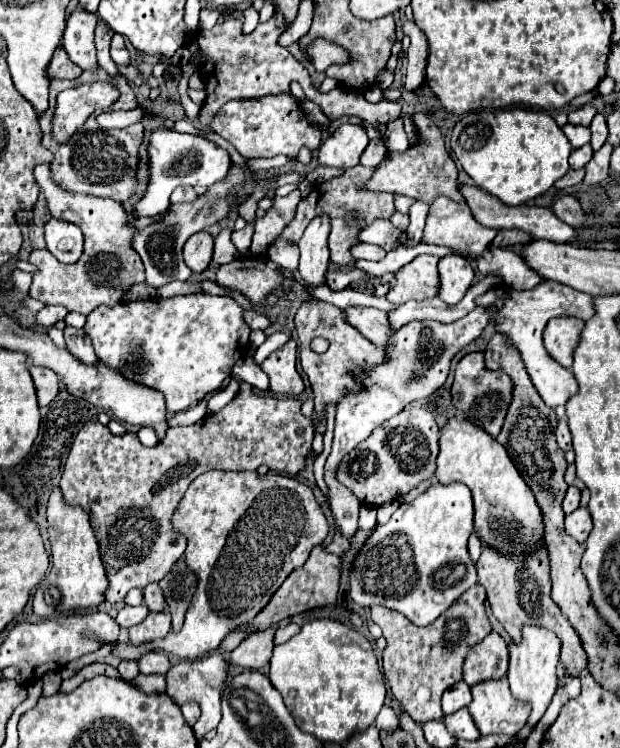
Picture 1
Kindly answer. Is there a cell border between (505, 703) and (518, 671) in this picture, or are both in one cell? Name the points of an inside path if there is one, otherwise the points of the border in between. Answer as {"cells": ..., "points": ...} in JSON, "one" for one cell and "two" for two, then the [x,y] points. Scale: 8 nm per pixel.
{"cells":"two","points":[[506,677],[510,684],[512,695],[517,700],[520,700],[520,703],[528,703],[531,707],[527,726]]}

